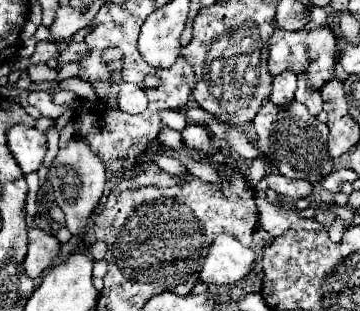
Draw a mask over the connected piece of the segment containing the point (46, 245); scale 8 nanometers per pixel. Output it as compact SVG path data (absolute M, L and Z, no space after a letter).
M41 228L29 230L29 252L25 258L25 272L29 278L39 278L47 268L53 266L53 260L59 254L59 242L53 234L47 234Z

